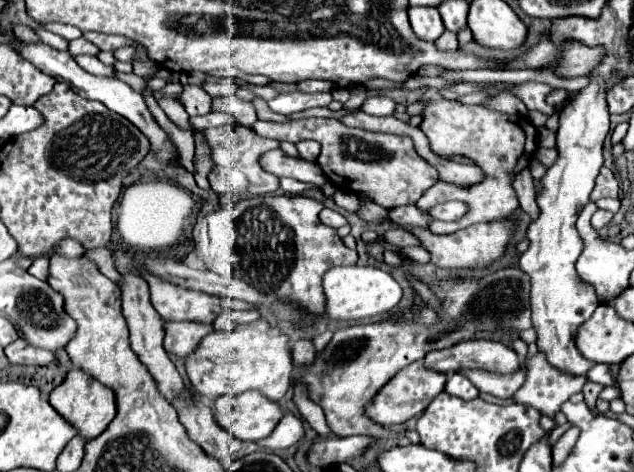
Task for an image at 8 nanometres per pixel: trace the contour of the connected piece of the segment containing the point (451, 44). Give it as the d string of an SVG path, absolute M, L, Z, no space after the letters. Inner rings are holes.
M445 30L445 32L435 40L435 44L437 44L437 48L441 48L441 50L445 50L445 48L447 48L447 50L455 50L455 46L459 46L457 34Z

